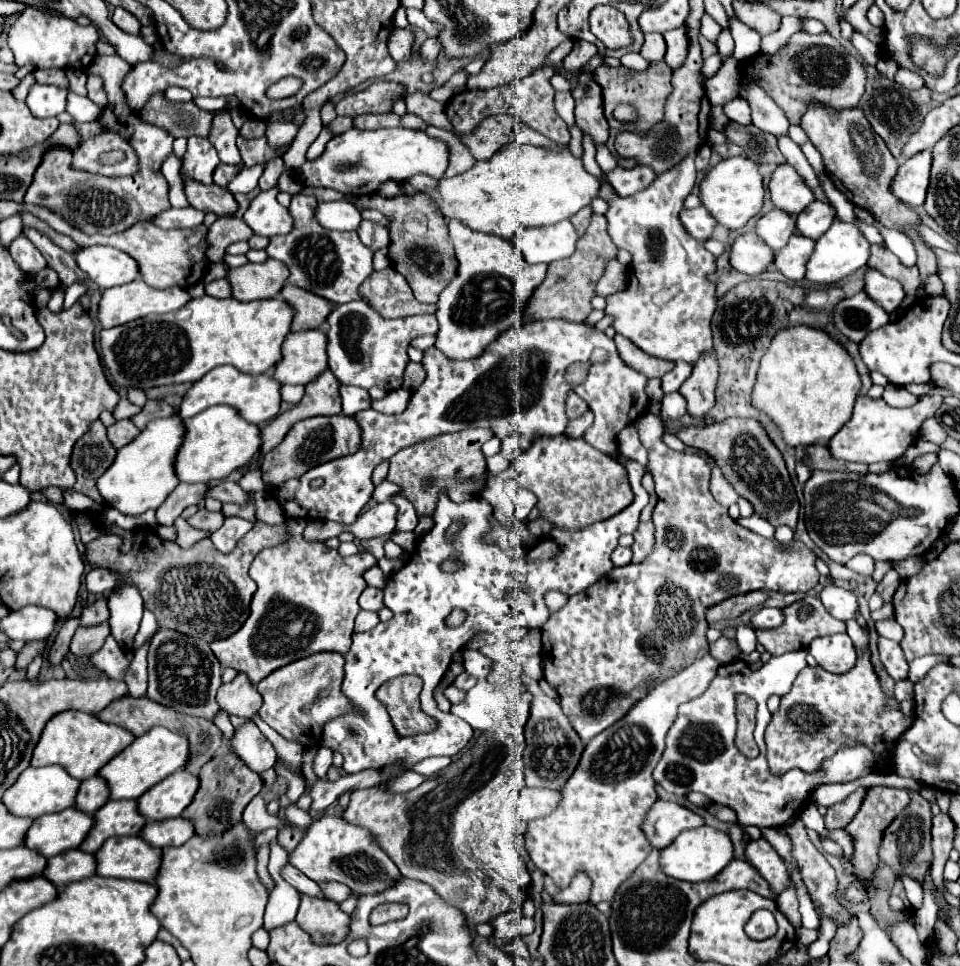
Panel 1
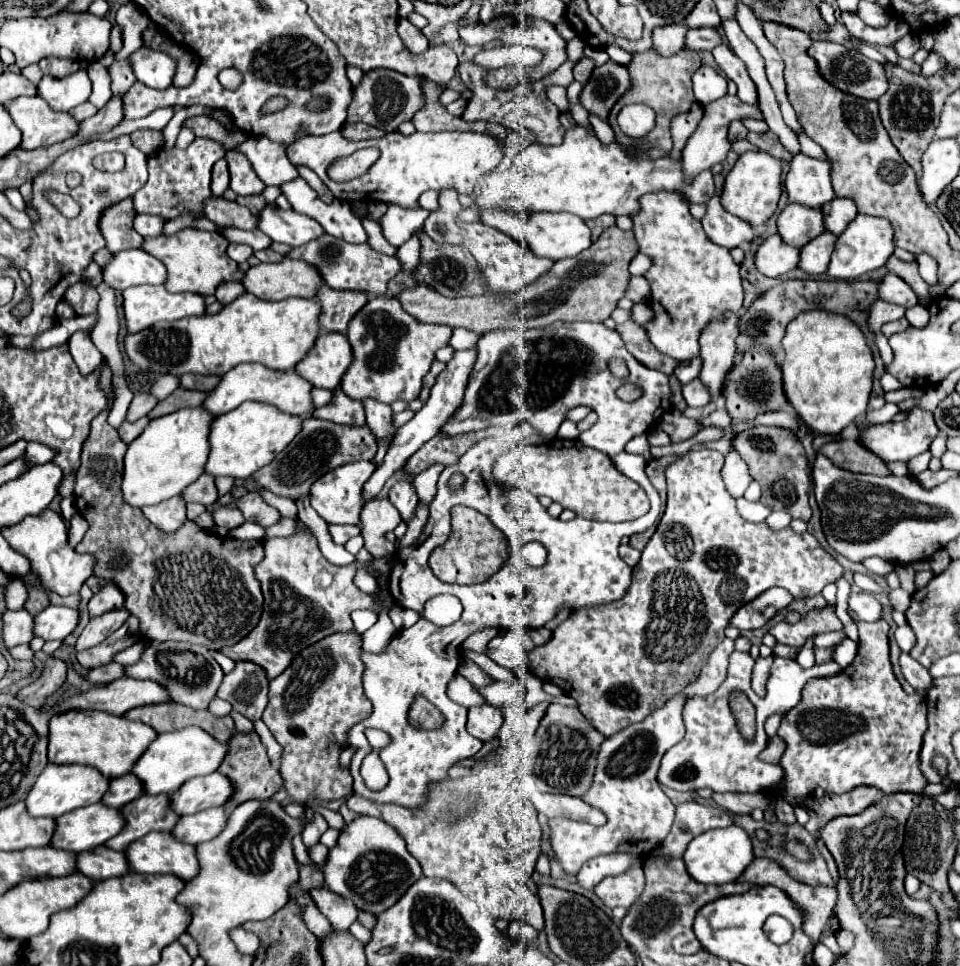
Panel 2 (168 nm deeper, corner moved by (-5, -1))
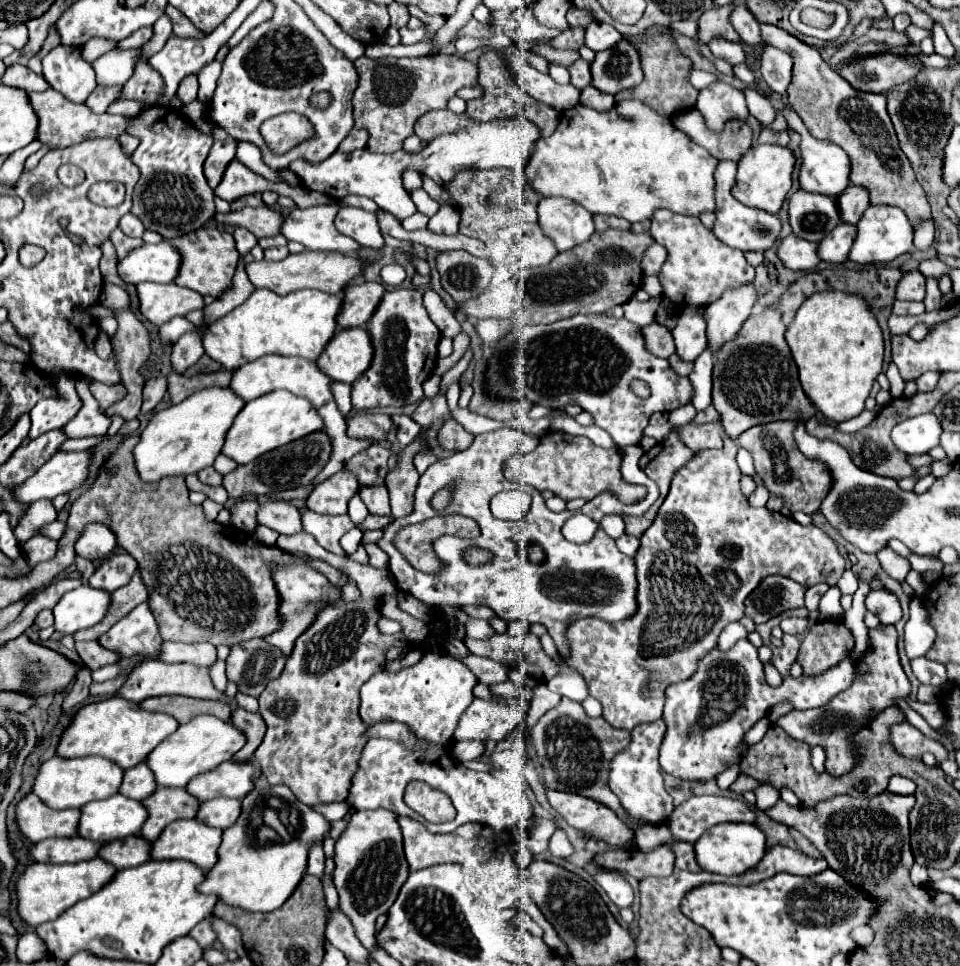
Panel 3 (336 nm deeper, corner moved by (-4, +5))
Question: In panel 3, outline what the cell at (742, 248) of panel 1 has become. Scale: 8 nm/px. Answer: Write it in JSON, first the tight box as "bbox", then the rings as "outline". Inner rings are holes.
{"bbox":[776,234,820,270],"outline":[[[790,234],[784,240],[780,240],[780,244],[776,246],[776,254],[782,260],[782,264],[790,270],[810,270],[820,262],[816,256],[816,248],[818,246],[814,242]]]}

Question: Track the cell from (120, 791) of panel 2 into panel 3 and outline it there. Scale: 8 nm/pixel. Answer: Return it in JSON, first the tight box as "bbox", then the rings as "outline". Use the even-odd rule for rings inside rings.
{"bbox":[120,764,156,800],"outline":[[[138,764],[124,772],[120,794],[124,794],[126,798],[144,800],[144,796],[150,796],[154,790],[156,790],[154,774],[152,770],[148,770],[146,764]]]}

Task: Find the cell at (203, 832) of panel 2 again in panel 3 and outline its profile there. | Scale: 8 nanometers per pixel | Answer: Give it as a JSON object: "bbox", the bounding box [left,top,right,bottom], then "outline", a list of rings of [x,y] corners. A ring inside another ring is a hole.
{"bbox":[196,798,240,828],"outline":[[[214,798],[208,802],[202,802],[196,814],[196,820],[208,824],[210,828],[228,828],[232,826],[240,816],[240,800],[232,798]]]}

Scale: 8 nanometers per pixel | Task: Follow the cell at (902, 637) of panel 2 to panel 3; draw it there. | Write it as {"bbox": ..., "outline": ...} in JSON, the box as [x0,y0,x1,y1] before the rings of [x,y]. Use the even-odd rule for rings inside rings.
{"bbox":[904,600,936,658],"outline":[[[910,600],[910,614],[904,624],[904,646],[908,658],[918,658],[924,656],[932,642],[936,638],[934,628],[928,624],[928,614],[922,606],[922,600]]]}

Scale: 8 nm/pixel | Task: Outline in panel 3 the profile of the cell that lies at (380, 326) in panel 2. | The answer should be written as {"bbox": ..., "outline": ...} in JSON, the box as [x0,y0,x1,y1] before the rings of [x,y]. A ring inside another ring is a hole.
{"bbox":[352,290,442,410],"outline":[[[388,290],[376,316],[366,324],[374,356],[368,372],[352,384],[352,406],[370,410],[378,406],[400,408],[424,398],[422,382],[434,372],[438,360],[438,342],[442,338],[438,326],[430,320],[420,290]]]}

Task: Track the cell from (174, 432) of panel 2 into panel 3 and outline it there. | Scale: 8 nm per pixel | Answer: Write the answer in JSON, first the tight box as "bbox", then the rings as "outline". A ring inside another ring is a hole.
{"bbox":[132,388,246,484],"outline":[[[204,388],[176,406],[158,410],[140,432],[140,440],[132,452],[138,476],[154,484],[162,478],[198,474],[202,468],[212,466],[214,458],[220,454],[228,426],[244,404],[246,402],[230,392],[230,388]]]}

